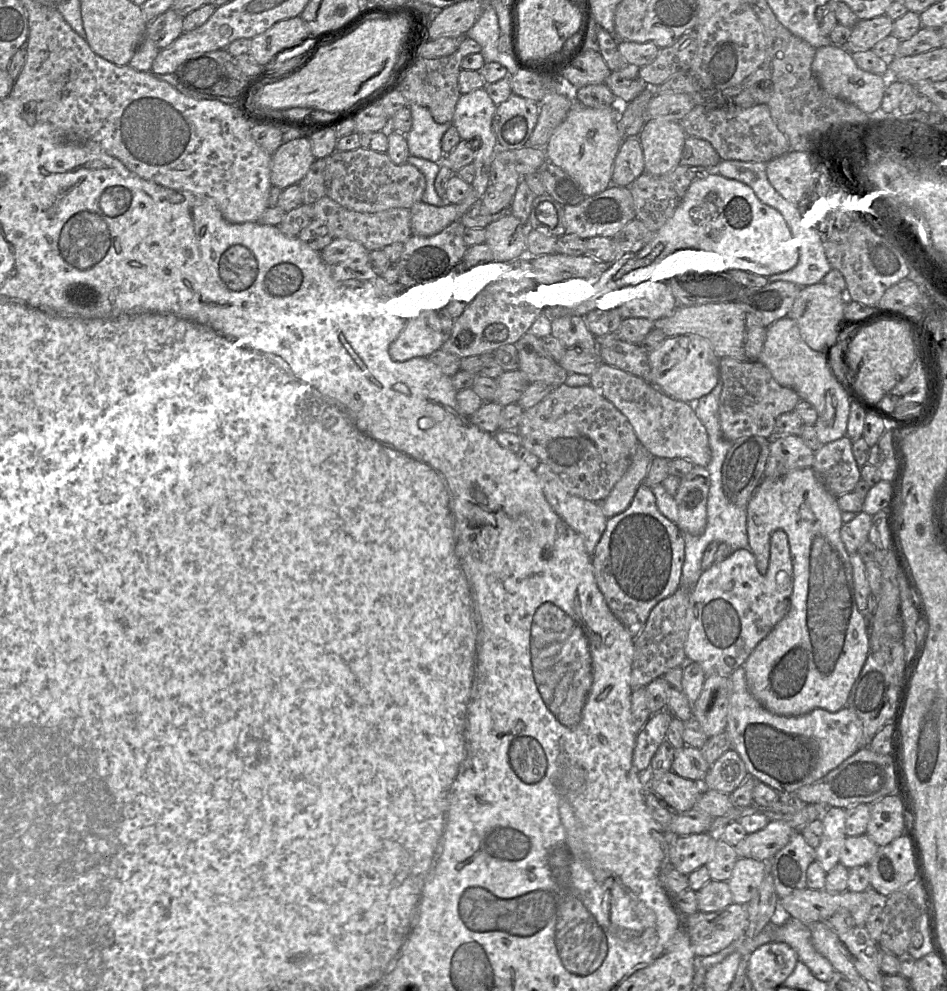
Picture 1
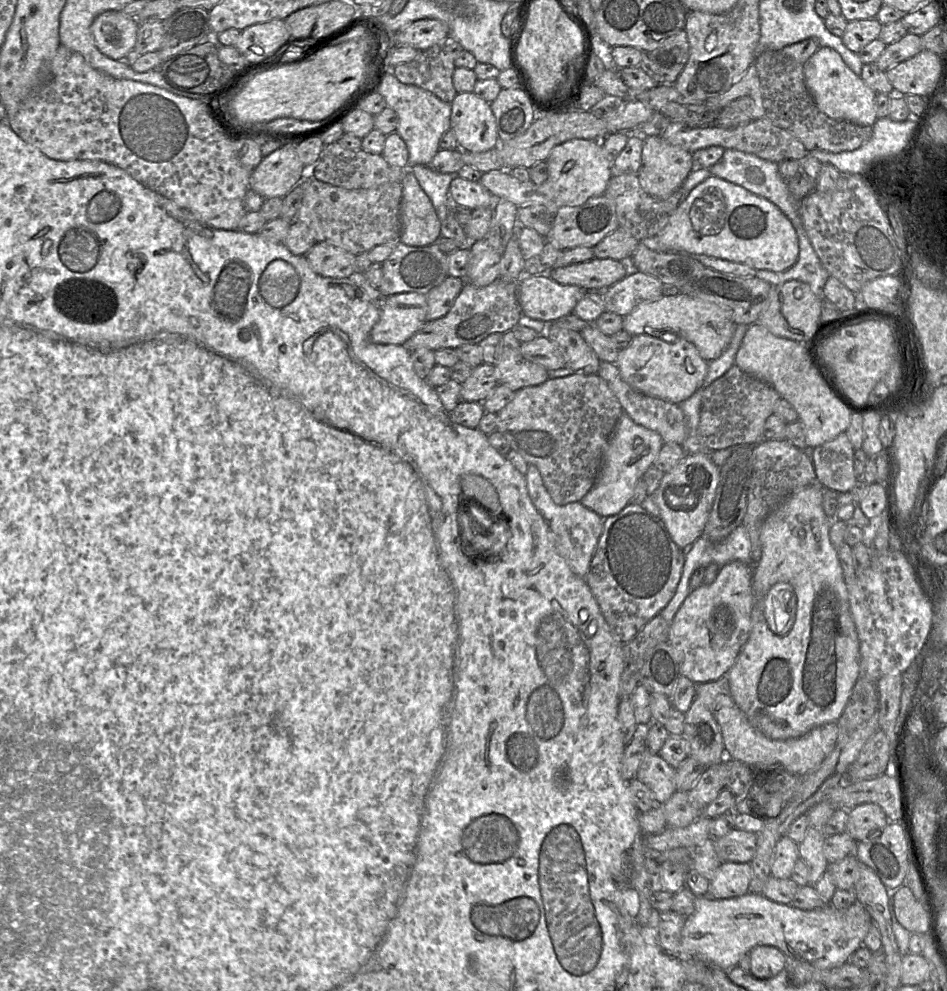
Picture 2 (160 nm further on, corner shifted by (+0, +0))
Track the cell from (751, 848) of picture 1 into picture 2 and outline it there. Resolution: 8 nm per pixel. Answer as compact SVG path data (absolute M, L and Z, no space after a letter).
M733 830L717 838L714 848L721 863L750 863L756 853L758 834Z

